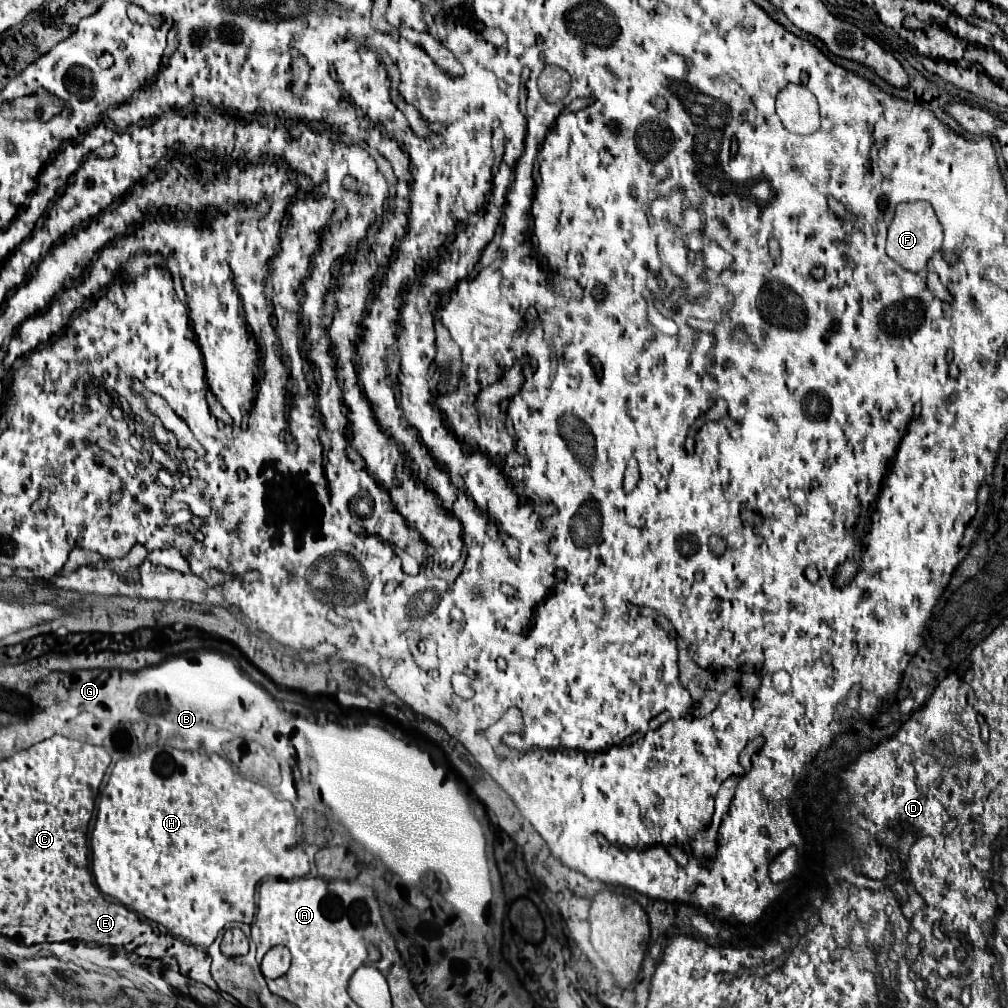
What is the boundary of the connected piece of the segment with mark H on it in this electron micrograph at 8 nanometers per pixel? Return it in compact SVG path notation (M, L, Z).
M153 745L149 749L145 749L143 753L129 757L129 759L121 759L115 763L113 773L109 777L109 783L103 789L101 801L99 801L99 809L97 809L97 819L95 819L95 829L91 833L91 851L93 851L93 875L95 881L101 889L101 893L117 899L119 903L123 903L125 907L133 909L135 913L139 913L141 917L145 917L147 921L159 923L163 925L169 933L173 933L175 937L181 937L193 945L205 945L209 947L219 931L231 923L231 921L241 921L243 923L251 923L253 921L253 911L255 911L255 887L261 879L265 877L275 877L275 879L295 879L295 877L303 877L309 875L311 867L309 867L309 857L305 855L303 849L295 849L297 847L297 815L295 815L295 807L289 801L279 801L273 797L271 789L267 789L261 783L255 783L251 779L241 777L231 763L217 755L203 755L197 751L181 751L175 747L163 747L163 745Z

